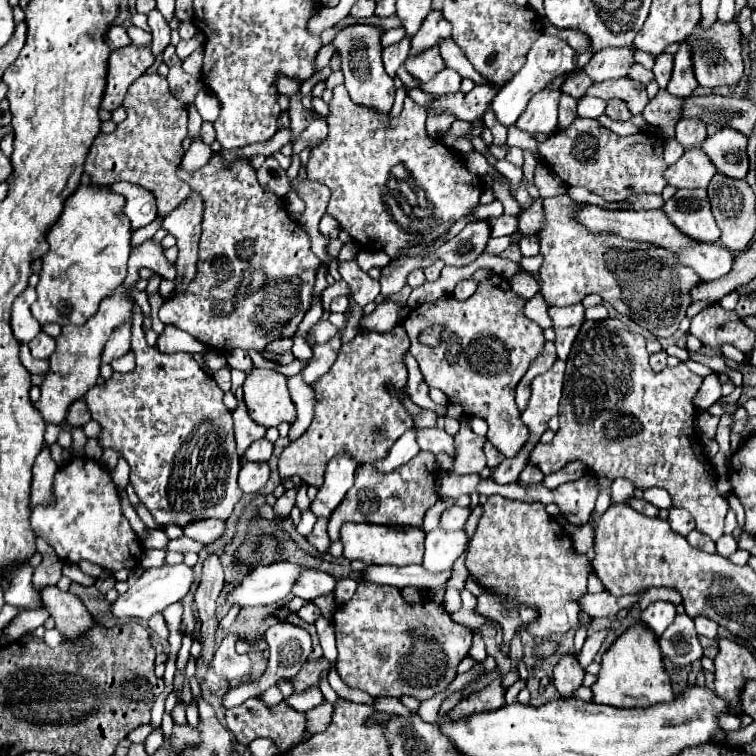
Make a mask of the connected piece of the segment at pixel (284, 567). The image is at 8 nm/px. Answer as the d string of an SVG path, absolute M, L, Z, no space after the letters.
M277 562L265 568L255 568L231 592L229 602L241 608L281 602L291 594L291 588L295 586L295 580L299 578L301 570L307 568L293 562Z

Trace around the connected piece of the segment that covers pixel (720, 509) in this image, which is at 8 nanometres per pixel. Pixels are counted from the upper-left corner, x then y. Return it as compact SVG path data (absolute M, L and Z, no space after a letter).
M585 320L577 342L573 342L571 354L565 368L565 386L563 398L559 404L559 430L549 444L537 444L531 452L529 462L537 464L543 474L557 472L571 460L585 462L591 474L605 474L615 480L619 476L631 480L637 488L661 486L671 498L673 506L685 508L691 512L697 530L711 536L717 542L723 536L723 520L729 510L727 500L719 496L715 488L715 468L709 458L703 456L699 436L695 434L695 406L693 398L703 382L701 376L693 374L685 364L669 368L669 372L653 372L649 366L649 354L645 342L635 342L629 338L627 330L617 324L617 320L607 320L611 328L597 328L599 322Z

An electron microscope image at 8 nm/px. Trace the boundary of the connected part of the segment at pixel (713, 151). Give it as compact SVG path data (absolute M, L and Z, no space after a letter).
M721 128L703 142L703 152L709 156L719 174L743 180L749 170L747 138L731 128Z

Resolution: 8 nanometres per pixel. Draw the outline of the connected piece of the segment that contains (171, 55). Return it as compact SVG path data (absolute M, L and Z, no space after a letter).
M167 46L165 52L161 54L161 58L163 58L163 62L169 66L167 82L169 82L171 94L175 94L175 98L179 98L181 102L185 102L187 106L193 104L195 96L197 96L199 90L203 88L201 78L191 76L191 74L187 74L187 72L181 68L181 60L179 60L177 54L175 54L175 46Z

